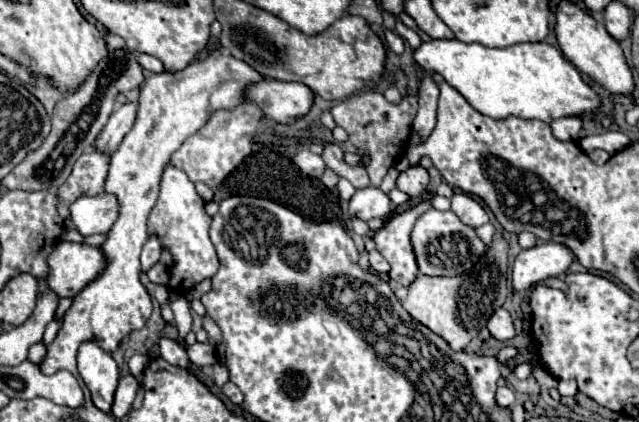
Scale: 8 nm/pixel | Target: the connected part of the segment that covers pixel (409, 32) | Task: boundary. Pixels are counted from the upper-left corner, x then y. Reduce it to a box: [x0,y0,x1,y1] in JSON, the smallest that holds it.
[396,19,422,49]

